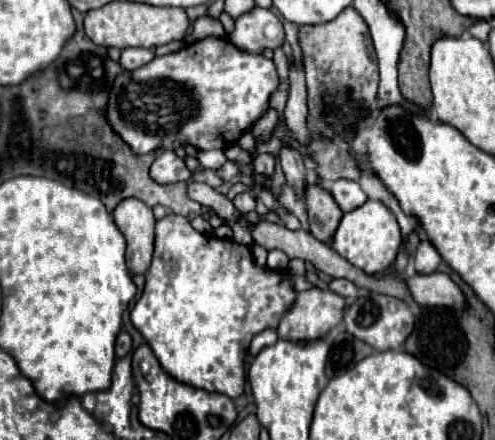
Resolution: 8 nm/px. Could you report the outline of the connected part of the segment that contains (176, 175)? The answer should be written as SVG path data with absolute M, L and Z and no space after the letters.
M166 150L156 156L156 160L150 166L150 178L158 184L176 184L184 182L192 176L192 172L186 168L184 160L180 160L172 150Z

